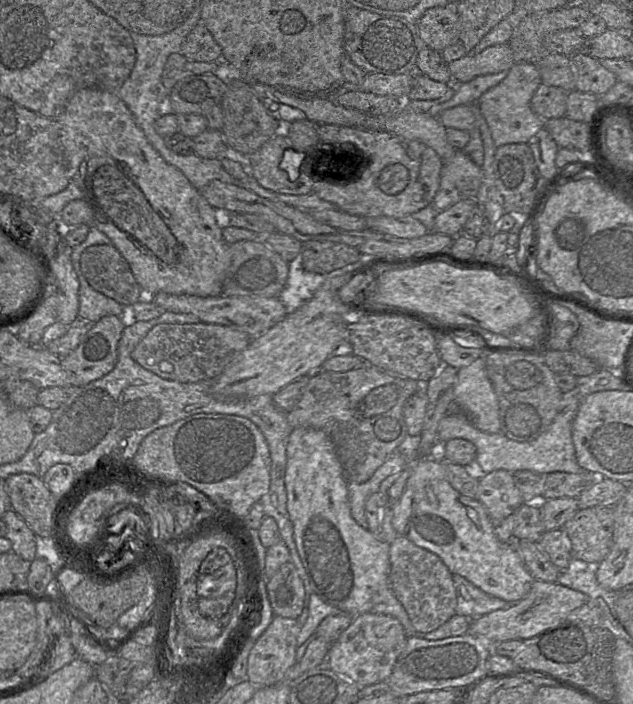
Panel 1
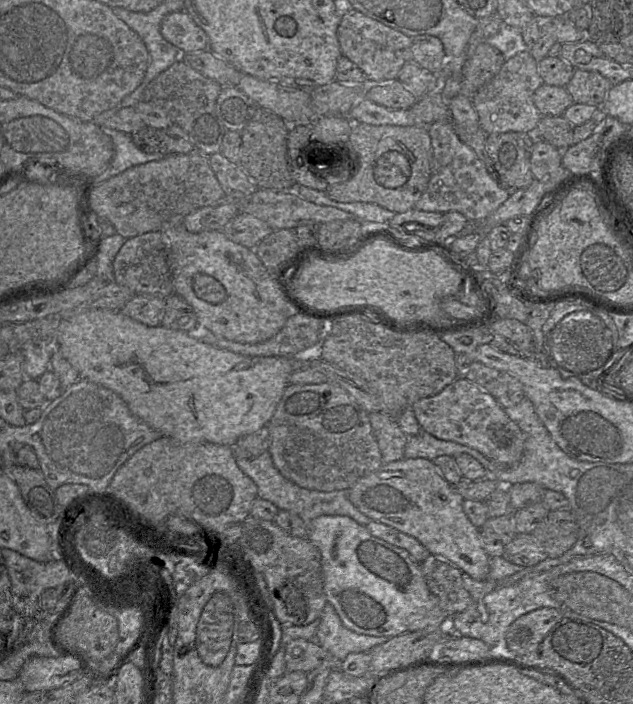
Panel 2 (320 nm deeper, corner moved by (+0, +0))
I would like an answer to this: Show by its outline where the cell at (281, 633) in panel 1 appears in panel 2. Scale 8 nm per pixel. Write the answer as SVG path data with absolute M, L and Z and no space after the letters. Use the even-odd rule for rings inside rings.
M294 639L285 646L286 672L308 673L319 667L331 654L306 639Z

